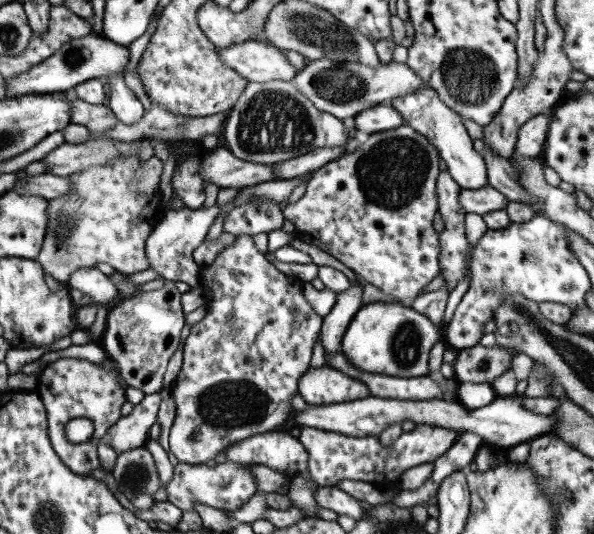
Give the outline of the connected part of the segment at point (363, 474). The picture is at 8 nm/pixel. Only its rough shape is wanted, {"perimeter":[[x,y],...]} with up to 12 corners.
{"perimeter":[[415,424],[389,446],[301,427],[308,477],[394,486],[458,431]]}

